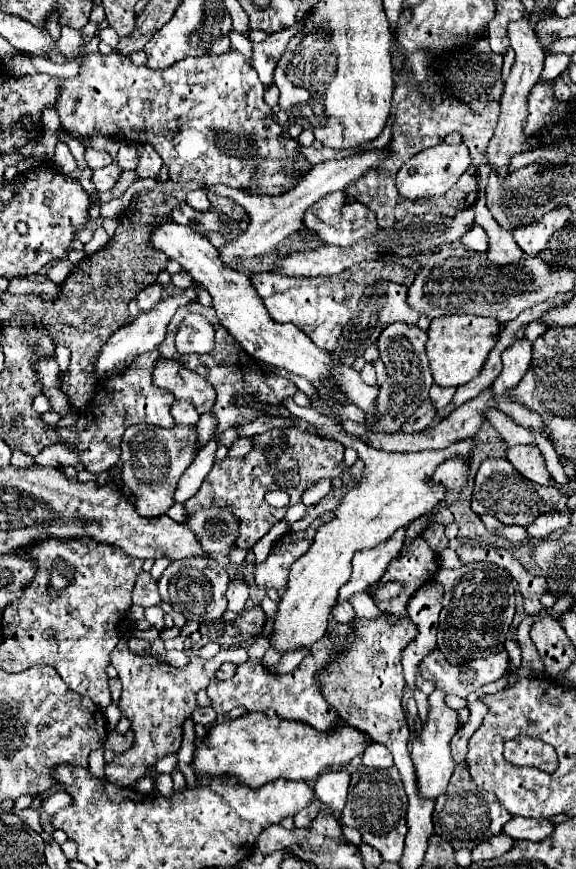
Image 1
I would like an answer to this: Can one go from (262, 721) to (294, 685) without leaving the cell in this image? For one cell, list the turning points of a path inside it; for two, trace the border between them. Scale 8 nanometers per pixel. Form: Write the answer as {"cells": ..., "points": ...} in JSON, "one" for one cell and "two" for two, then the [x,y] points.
{"cells":"two","points":[[249,712],[274,710],[278,717],[305,721],[321,732],[336,728]]}

